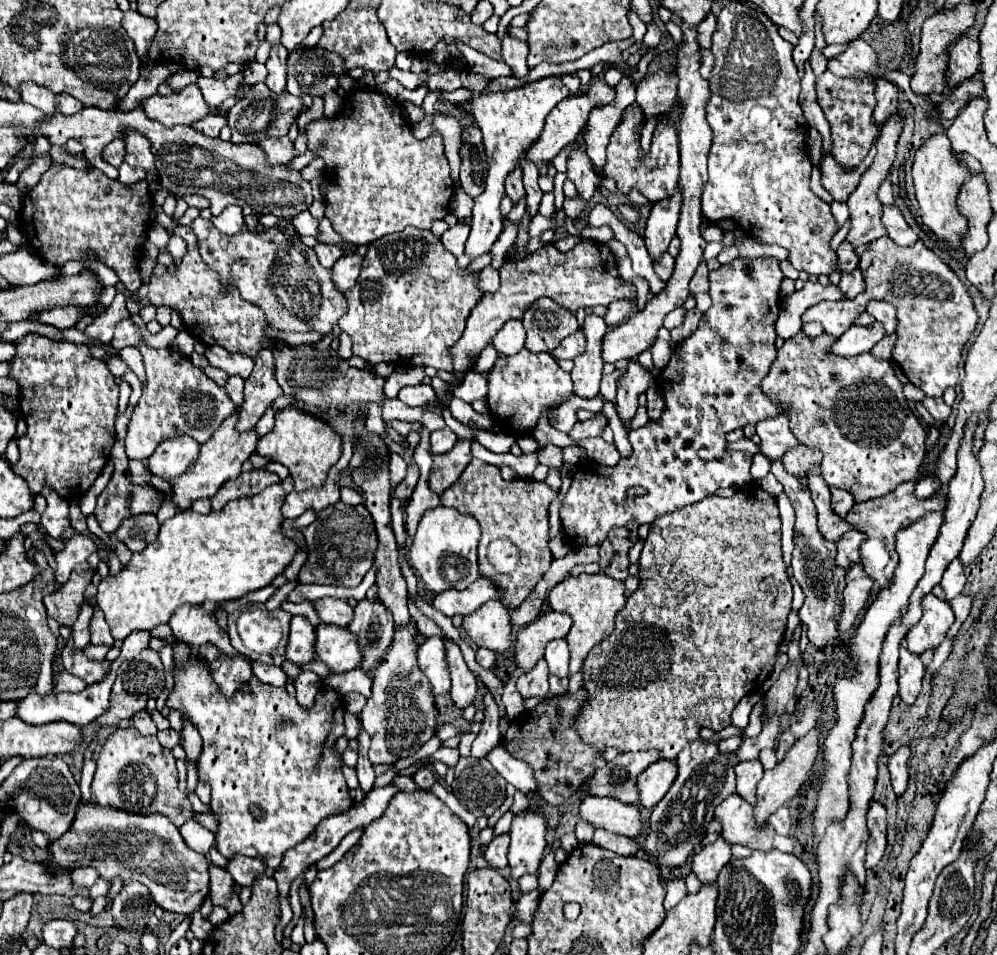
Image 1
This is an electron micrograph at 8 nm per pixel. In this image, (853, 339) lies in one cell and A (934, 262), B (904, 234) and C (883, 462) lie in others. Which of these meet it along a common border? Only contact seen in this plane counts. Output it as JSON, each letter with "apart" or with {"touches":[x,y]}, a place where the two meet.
{"A":{"touches":[845,329]},"B":"apart","C":{"touches":[841,355]}}

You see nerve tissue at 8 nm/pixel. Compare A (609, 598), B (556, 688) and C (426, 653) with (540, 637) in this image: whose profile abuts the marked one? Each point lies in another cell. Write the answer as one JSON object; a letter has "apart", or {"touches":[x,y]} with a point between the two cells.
{"A":{"touches":[568,615]},"B":"apart","C":"apart"}

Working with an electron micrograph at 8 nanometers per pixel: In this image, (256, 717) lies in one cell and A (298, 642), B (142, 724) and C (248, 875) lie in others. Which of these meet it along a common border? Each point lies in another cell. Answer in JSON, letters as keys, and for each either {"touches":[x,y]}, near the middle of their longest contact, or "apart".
{"A":"apart","B":"apart","C":{"touches":[250,856]}}

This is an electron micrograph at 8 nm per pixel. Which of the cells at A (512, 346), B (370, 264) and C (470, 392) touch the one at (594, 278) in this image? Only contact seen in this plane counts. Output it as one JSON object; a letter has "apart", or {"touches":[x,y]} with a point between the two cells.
{"A":{"touches":[502,326]},"B":{"touches":[462,333]},"C":{"touches":[465,373]}}

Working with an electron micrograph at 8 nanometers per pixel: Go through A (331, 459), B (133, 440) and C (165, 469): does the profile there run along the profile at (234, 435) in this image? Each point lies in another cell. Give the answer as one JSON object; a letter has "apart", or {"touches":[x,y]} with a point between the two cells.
{"A":{"touches":[255,444]},"B":{"touches":[217,428]},"C":{"touches":[188,466]}}

